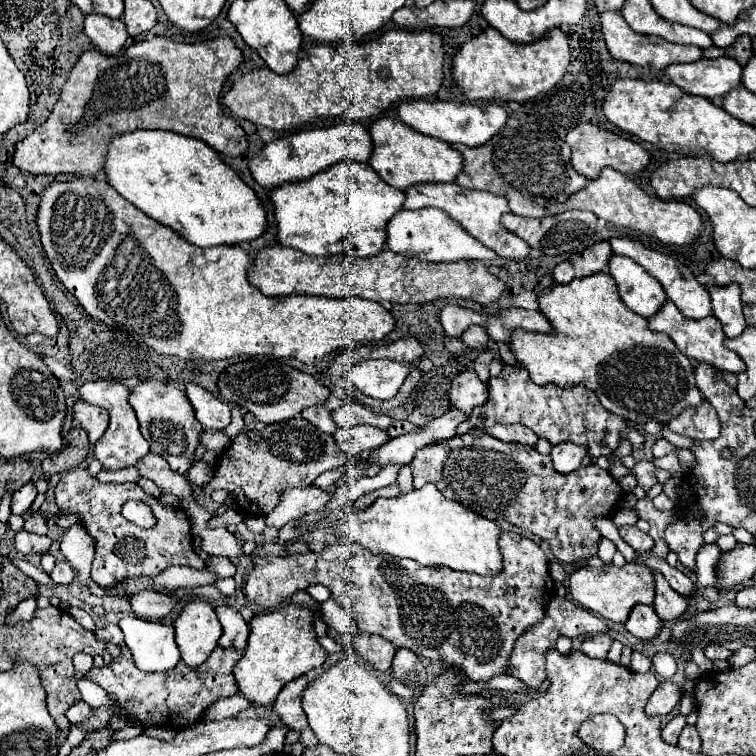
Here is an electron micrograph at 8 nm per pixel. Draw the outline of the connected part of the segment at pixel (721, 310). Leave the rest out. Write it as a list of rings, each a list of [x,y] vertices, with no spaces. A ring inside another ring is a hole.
[[[728,284],[724,288],[712,286],[708,288],[712,296],[712,312],[722,322],[724,332],[728,338],[736,338],[746,328],[742,316],[742,302],[740,302],[740,286]]]

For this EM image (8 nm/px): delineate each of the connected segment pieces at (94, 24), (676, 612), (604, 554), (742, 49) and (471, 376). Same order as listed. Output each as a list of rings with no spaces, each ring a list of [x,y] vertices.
[[[88,14],[84,20],[86,36],[104,54],[118,54],[128,40],[128,32],[122,20],[112,20],[100,14]]]
[[[654,572],[654,576],[656,576],[654,610],[662,622],[674,622],[686,612],[688,600],[680,596],[676,590],[672,590],[660,572]]]
[[[602,538],[600,548],[598,548],[598,556],[600,556],[604,562],[610,562],[610,560],[612,560],[612,556],[614,556],[614,552],[616,552],[614,542],[610,542],[608,538]]]
[[[738,36],[736,42],[734,42],[732,46],[728,46],[728,48],[716,48],[716,46],[706,48],[706,50],[704,50],[704,56],[706,56],[706,58],[730,56],[730,58],[734,58],[736,62],[740,62],[740,66],[744,66],[744,64],[748,62],[748,58],[752,56],[752,46],[750,46],[750,44],[752,44],[752,42],[750,42],[748,36]]]
[[[472,368],[462,370],[454,378],[452,390],[450,390],[452,408],[458,408],[458,410],[470,414],[472,408],[484,404],[486,400],[488,400],[488,384],[482,382]]]

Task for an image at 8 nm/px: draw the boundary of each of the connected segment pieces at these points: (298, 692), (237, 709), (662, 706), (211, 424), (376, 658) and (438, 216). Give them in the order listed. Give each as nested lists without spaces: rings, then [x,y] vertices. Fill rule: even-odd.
[[[288,682],[276,702],[272,704],[272,710],[274,714],[282,720],[284,726],[288,728],[294,728],[294,730],[304,730],[308,728],[308,722],[306,722],[306,714],[302,710],[302,692],[304,688],[308,686],[310,682]]]
[[[234,694],[230,698],[224,698],[224,700],[218,700],[218,704],[210,706],[204,714],[206,720],[222,720],[222,718],[230,718],[230,716],[236,716],[240,714],[242,710],[248,710],[248,700],[242,698],[240,694]]]
[[[662,682],[654,694],[648,700],[646,706],[646,714],[650,716],[666,716],[674,710],[674,706],[680,702],[682,698],[682,688],[672,684],[672,682]]]
[[[188,384],[186,396],[196,410],[198,422],[206,430],[224,430],[230,424],[230,406],[220,402],[206,388],[202,388],[198,384]]]
[[[360,630],[352,636],[350,646],[354,646],[360,652],[360,656],[380,672],[386,672],[390,668],[396,652],[396,646],[392,642]]]
[[[424,208],[424,210],[400,210],[396,212],[396,218],[388,220],[386,228],[386,246],[392,252],[420,258],[426,262],[456,262],[456,260],[492,260],[496,258],[496,252],[480,244],[476,238],[466,234],[456,220],[452,220],[446,212],[436,208]]]

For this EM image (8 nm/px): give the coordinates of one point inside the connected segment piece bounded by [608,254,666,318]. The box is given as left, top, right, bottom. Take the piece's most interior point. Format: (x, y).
(641, 293)

